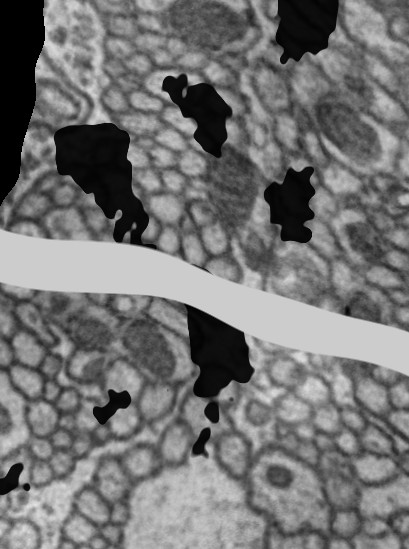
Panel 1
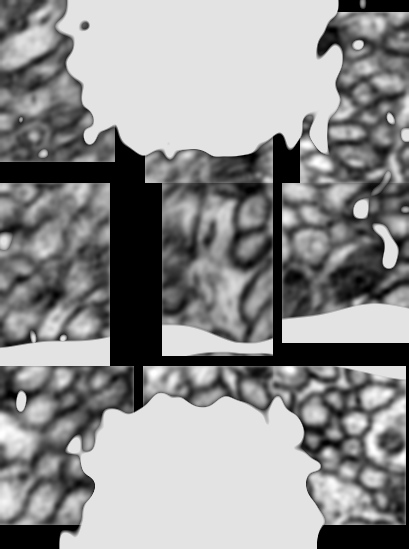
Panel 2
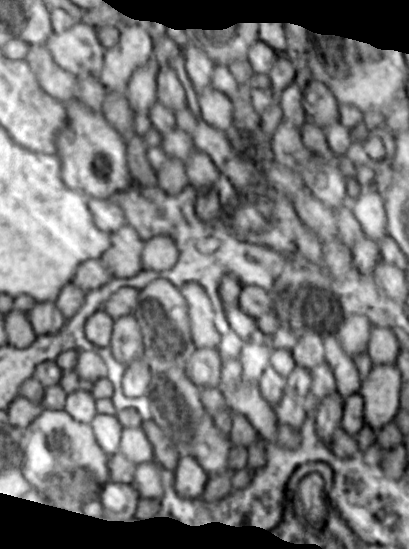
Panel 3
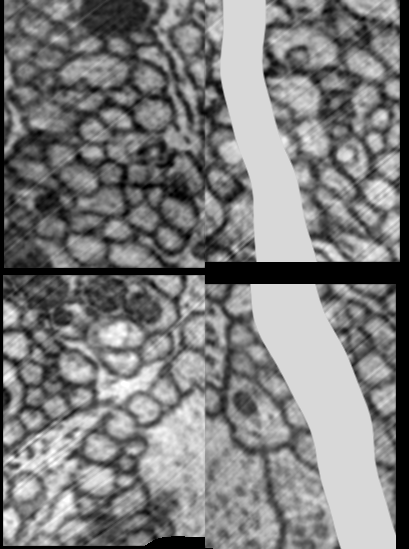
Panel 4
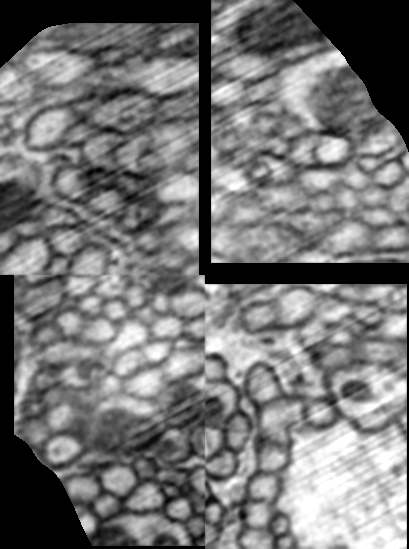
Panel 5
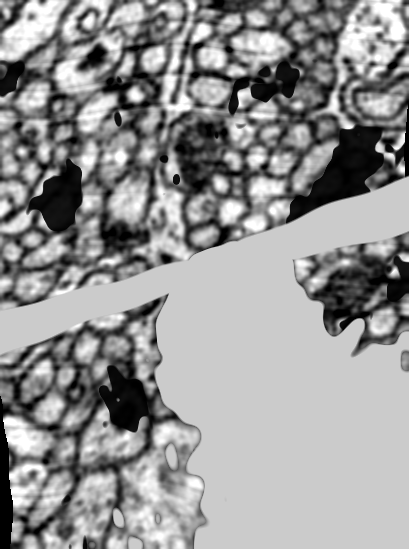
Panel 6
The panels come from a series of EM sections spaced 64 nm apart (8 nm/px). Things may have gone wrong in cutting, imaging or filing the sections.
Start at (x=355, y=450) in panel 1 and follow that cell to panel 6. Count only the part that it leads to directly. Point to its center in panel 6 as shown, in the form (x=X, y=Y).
(x=65, y=376)

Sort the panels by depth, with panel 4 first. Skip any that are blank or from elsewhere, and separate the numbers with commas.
4, 5, 6, 2, 3, 1

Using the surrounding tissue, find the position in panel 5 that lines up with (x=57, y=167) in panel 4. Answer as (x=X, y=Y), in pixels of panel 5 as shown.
(x=71, y=336)

